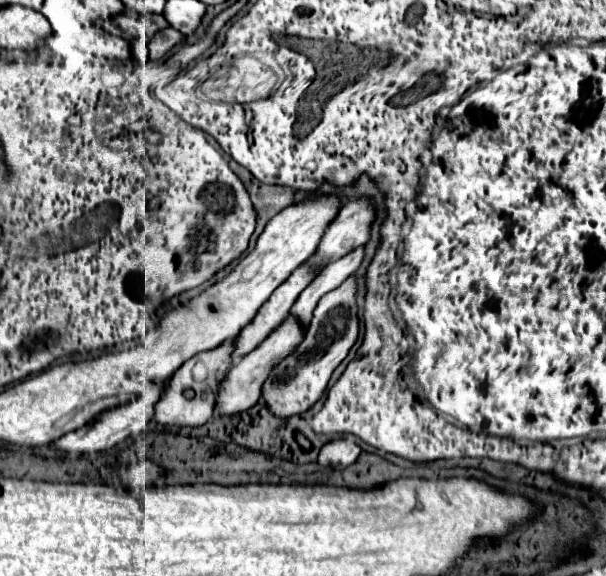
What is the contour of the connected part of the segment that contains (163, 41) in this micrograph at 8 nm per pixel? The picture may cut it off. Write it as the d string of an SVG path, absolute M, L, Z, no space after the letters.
M166 28L166 30L158 32L154 36L154 40L150 42L150 58L152 60L160 60L162 56L166 56L182 40L184 40L184 36L174 28Z

